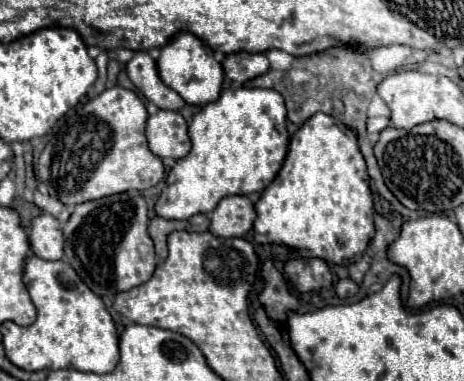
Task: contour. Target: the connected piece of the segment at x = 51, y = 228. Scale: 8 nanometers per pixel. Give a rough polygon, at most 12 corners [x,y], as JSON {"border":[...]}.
{"border":[[37,216],[29,242],[43,260],[63,258],[61,222]]}

